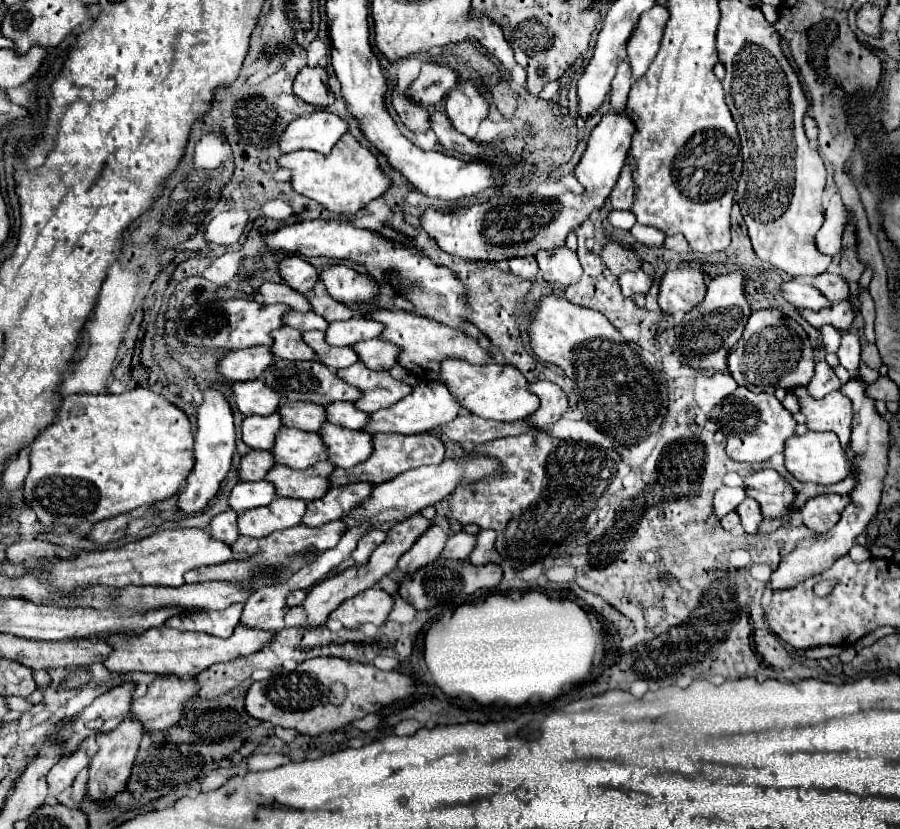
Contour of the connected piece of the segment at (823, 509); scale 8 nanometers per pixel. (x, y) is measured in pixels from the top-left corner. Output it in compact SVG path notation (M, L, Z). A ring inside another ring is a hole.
M824 493L824 495L812 497L800 509L804 525L816 533L826 533L838 523L840 513L848 503L850 503L850 495Z

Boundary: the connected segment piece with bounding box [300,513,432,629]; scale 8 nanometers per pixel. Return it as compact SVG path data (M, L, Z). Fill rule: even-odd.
M416 513L414 519L404 519L404 521L396 523L396 525L388 531L386 541L370 555L370 559L368 559L368 563L366 563L364 567L350 567L350 569L346 569L344 573L332 575L332 577L328 577L328 579L320 581L318 585L314 585L314 587L310 589L310 593L308 593L308 597L304 599L304 603L300 605L300 607L306 611L306 627L308 627L308 629L314 629L314 627L324 625L326 619L328 619L328 615L330 615L334 609L338 609L338 605L340 605L342 601L354 597L356 593L360 593L360 591L364 591L364 589L374 587L384 575L388 575L388 573L396 567L398 559L418 541L418 537L424 535L426 529L430 529L430 525L432 525L432 521L422 519L420 513Z

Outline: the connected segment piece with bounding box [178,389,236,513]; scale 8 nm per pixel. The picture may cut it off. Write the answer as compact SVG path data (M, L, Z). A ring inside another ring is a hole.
M204 389L202 391L204 401L198 407L198 431L194 439L194 457L196 465L194 471L188 475L184 489L178 497L178 509L182 513L198 513L204 511L204 507L210 503L210 499L218 493L220 483L224 481L234 453L234 417L230 403L222 391L216 389Z

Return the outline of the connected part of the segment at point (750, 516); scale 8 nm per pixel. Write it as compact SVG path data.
M750 497L744 499L744 501L738 505L736 511L740 513L744 531L746 531L746 533L758 533L760 523L762 523L764 517L762 517L762 511L760 511L758 503L754 503L754 499L750 499Z

